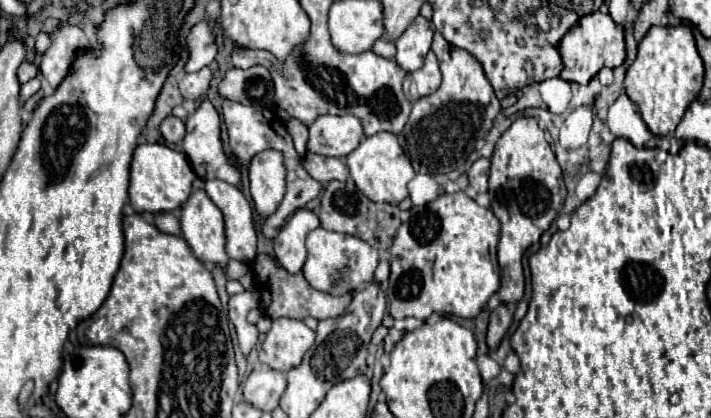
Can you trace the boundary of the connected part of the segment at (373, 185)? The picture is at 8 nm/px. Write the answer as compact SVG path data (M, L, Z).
M376 133L372 137L364 137L360 145L346 157L346 167L350 169L350 177L356 187L376 203L392 203L398 205L404 197L408 197L408 181L416 175L408 157L400 149L396 135L392 133Z

